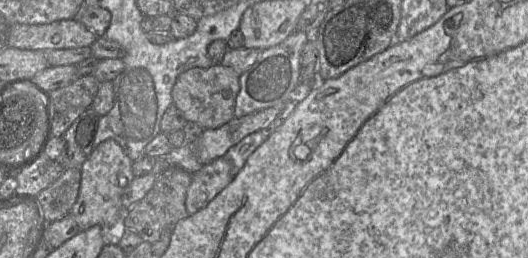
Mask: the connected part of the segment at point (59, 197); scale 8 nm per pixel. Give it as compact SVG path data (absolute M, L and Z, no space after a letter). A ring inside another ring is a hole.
M79 168L64 169L61 176L38 195L45 217L58 221L70 214L77 200L81 184Z

